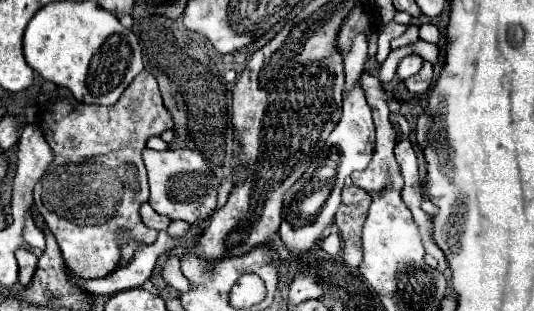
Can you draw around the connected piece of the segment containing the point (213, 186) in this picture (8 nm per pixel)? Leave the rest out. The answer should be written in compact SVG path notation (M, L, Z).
M146 148L144 150L144 164L148 170L150 182L150 200L148 204L158 212L172 220L184 220L188 224L202 220L216 208L216 190L220 180L210 174L206 160L196 150L166 150L156 152Z

